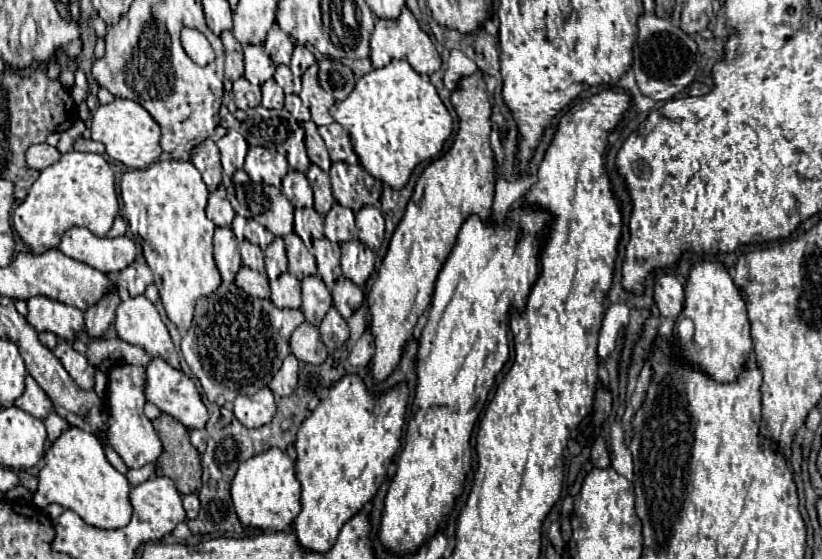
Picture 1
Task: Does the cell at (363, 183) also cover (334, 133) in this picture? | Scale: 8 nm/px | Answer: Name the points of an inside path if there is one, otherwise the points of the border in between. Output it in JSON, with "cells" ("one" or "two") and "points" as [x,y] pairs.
{"cells":"two","points":[[332,162],[339,161],[350,165],[359,164]]}

